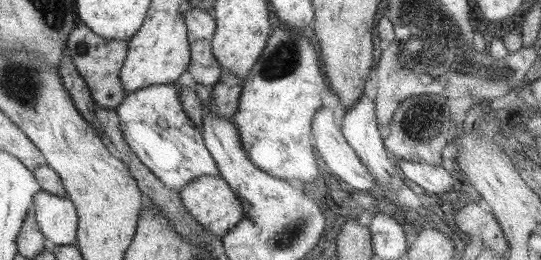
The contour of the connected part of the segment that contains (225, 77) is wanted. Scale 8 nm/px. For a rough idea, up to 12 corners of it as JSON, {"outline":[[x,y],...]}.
{"outline":[[223,72],[211,87],[208,109],[231,120],[239,108],[243,81]]}

